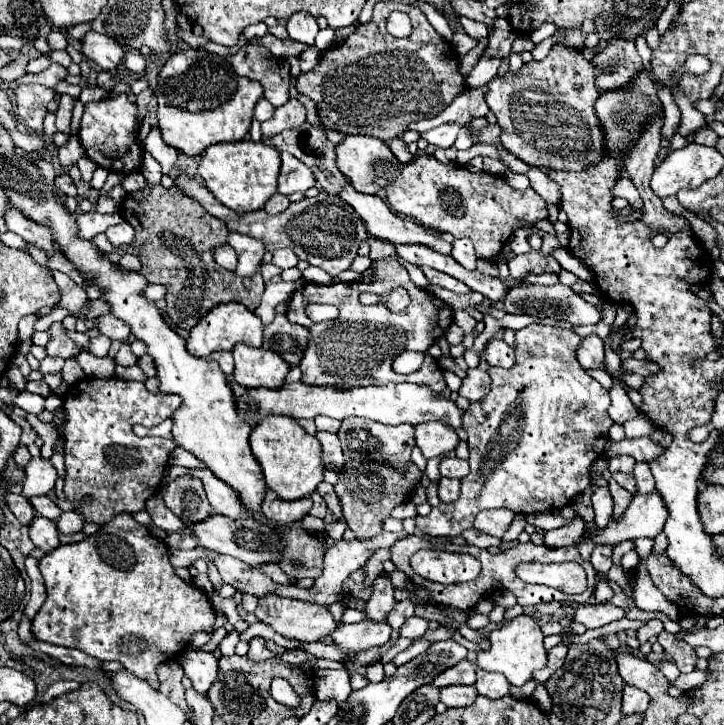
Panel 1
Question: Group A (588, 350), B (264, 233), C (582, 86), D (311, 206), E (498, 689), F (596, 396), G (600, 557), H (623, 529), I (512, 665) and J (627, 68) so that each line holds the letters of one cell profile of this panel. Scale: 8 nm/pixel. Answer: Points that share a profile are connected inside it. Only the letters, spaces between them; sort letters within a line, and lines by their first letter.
A
B D
C
E
F
G
H
I
J

